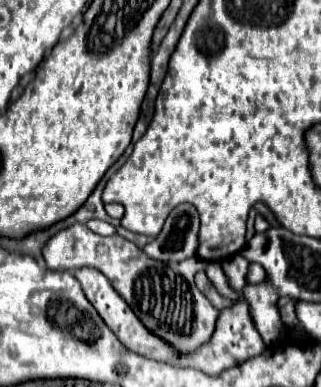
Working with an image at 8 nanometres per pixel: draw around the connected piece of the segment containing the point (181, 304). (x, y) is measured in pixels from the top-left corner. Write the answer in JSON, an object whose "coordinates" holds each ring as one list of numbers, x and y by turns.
{"coordinates":[[73,224,57,232,45,244,43,258,51,270,75,270,89,266,103,272,139,320,181,352,195,350,199,344,205,344,215,330,219,310,203,296,203,292,199,292,193,280,199,270,207,268,207,262,197,256,183,262,153,260,133,242,117,234,105,238,91,232,85,224]]}

